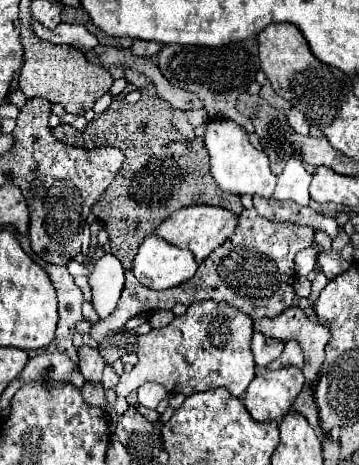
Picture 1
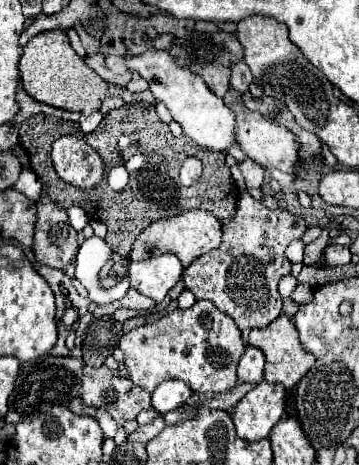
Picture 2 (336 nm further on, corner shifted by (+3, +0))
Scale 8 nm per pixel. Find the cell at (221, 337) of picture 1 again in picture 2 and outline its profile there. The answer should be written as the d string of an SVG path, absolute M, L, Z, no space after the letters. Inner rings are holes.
M196 301L190 309L176 309L154 323L136 327L120 339L118 347L124 351L128 379L148 393L168 379L184 381L196 393L228 391L236 385L238 359L246 349L236 323L210 301Z

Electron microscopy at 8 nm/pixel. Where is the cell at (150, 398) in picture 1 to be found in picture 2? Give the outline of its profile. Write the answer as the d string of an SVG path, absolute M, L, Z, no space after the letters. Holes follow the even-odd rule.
M164 381L160 387L152 393L152 405L158 413L172 411L192 395L192 389L184 381Z

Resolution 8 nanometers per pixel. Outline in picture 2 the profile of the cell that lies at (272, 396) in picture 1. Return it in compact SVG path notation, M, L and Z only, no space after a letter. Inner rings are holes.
M262 381L250 389L234 407L236 435L248 443L266 439L270 429L284 415L284 387Z

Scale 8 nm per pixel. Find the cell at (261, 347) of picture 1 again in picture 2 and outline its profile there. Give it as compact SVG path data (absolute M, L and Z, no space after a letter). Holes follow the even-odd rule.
M248 345L238 363L238 381L240 383L260 383L262 379L264 379L264 353Z

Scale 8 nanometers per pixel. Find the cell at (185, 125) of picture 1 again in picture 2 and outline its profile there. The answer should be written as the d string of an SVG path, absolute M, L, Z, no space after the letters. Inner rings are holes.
M60 29L42 31L36 37L32 37L28 45L23 48L18 69L20 69L22 87L30 97L34 97L40 103L66 109L66 111L78 111L78 113L90 115L100 109L106 97L112 97L112 95L120 95L125 103L156 103L149 89L140 93L131 93L128 89L106 83L102 77L98 77L84 63L84 59L76 55L76 51L70 47L66 31L60 31Z

